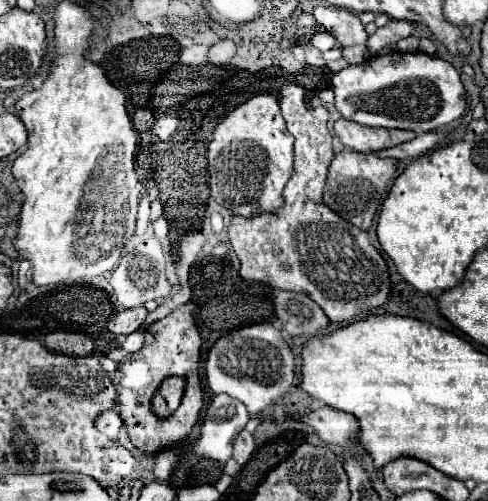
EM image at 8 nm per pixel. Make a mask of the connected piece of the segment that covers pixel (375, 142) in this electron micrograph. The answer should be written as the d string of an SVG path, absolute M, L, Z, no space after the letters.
M336 120L334 122L334 134L340 138L340 142L356 152L376 152L384 148L398 146L402 142L408 142L416 138L412 130L388 130L388 128L370 128L362 124L354 124L350 120Z

